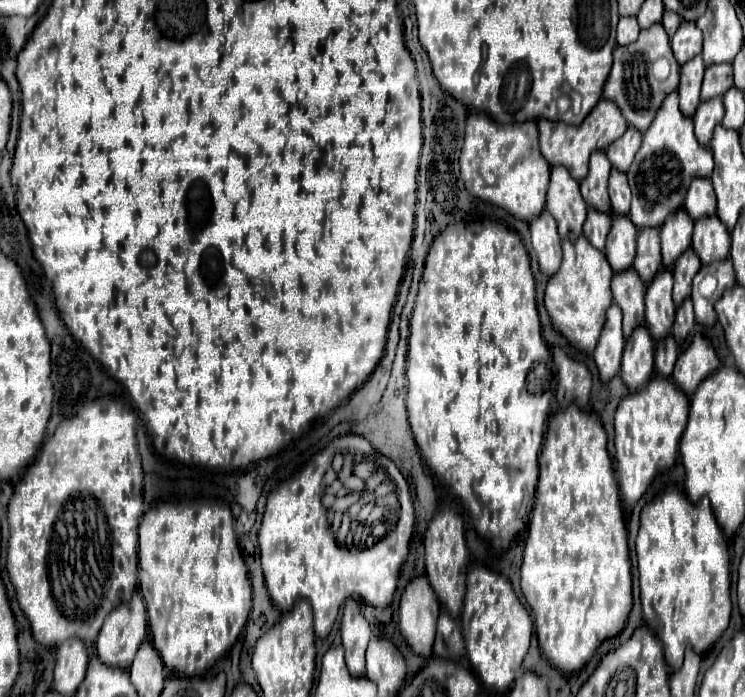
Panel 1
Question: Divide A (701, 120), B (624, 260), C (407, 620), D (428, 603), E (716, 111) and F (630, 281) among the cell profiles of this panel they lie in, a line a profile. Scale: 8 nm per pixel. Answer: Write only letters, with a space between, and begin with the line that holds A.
A E
B
C D
F

